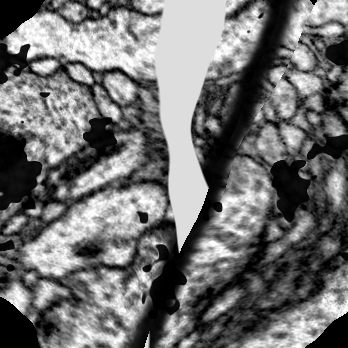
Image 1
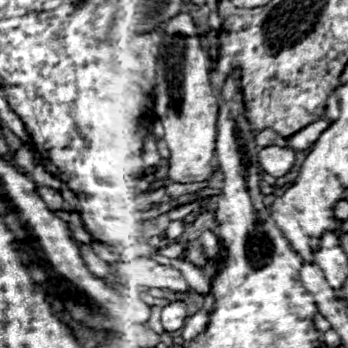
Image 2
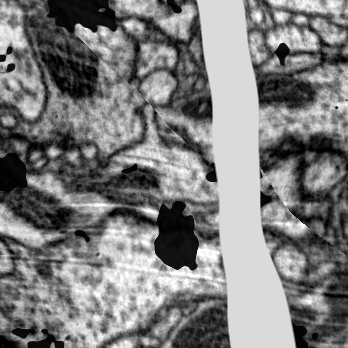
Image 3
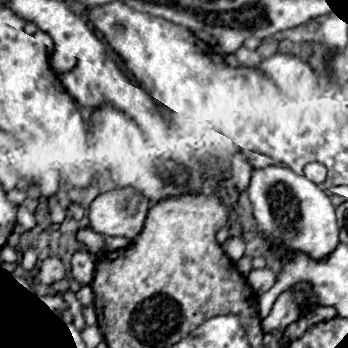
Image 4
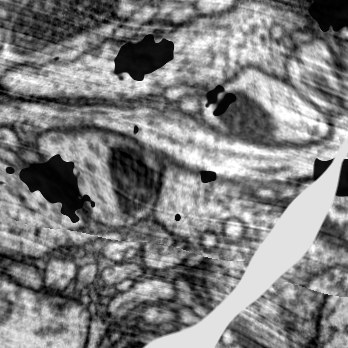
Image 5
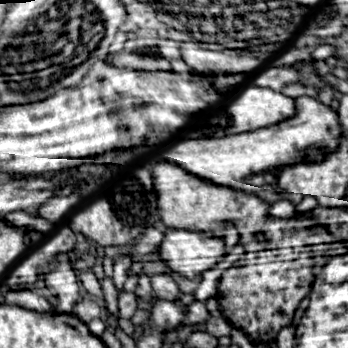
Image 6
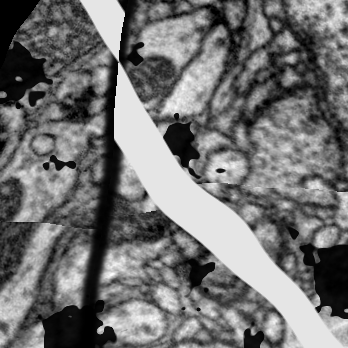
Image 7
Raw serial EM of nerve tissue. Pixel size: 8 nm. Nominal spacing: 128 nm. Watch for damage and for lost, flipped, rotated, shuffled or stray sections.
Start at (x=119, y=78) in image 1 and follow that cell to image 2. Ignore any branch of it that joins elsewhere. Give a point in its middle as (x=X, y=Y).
(x=276, y=161)

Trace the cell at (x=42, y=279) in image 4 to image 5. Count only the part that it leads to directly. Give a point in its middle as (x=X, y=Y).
(x=157, y=314)

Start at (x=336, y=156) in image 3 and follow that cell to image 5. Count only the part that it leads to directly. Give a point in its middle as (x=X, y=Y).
(x=7, y=138)

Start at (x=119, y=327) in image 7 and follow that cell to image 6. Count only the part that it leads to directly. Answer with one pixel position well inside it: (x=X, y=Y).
(x=62, y=281)

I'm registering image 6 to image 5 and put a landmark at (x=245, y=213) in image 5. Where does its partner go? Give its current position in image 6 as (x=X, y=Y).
(x=277, y=226)

